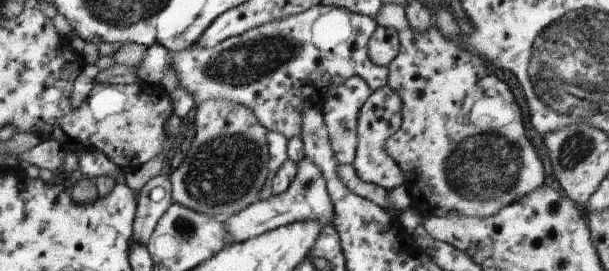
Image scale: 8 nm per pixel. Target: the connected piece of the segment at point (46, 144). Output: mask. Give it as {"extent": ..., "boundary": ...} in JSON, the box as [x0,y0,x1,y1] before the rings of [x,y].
{"extent":[17,138,64,174],"boundary":[[[44,138],[38,146],[17,156],[18,169],[34,165],[53,174],[58,173],[62,168],[64,155],[62,146],[55,139]]]}

